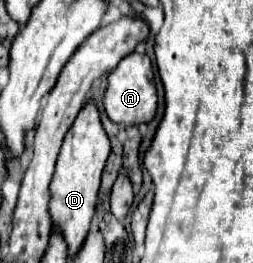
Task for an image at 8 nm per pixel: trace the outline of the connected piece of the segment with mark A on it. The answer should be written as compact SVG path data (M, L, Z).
M129 53L119 61L119 65L107 73L107 89L103 93L103 107L113 123L119 125L139 125L153 119L157 111L157 89L153 81L151 59L143 53Z

